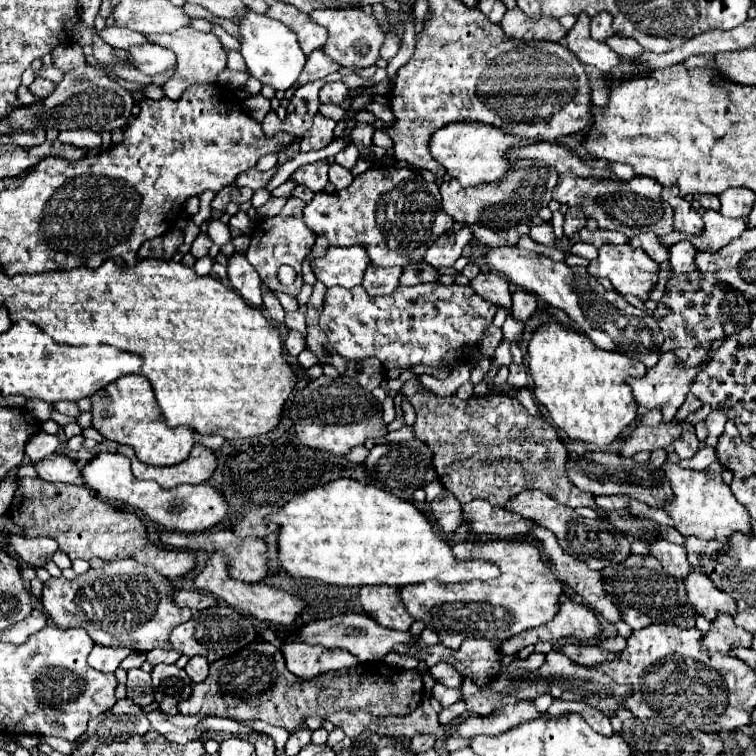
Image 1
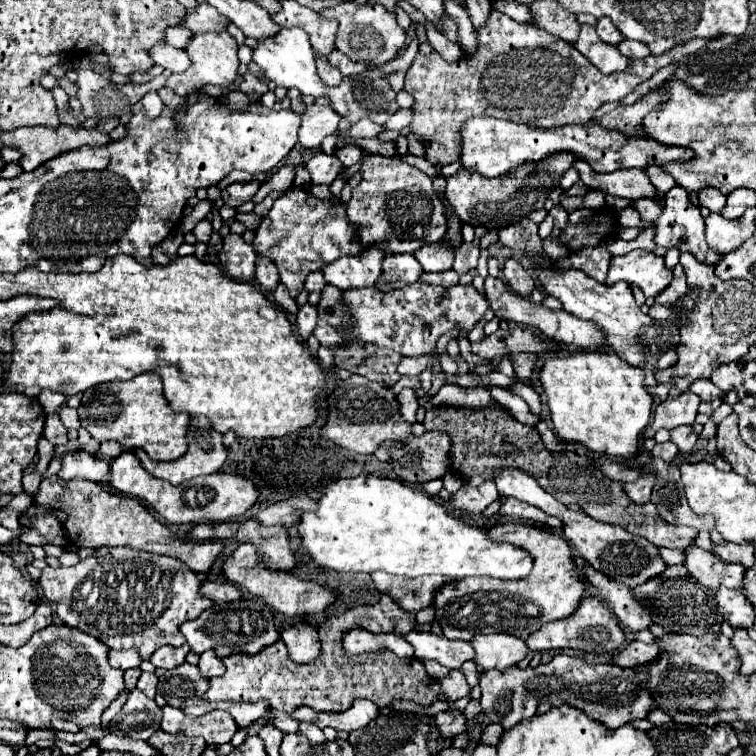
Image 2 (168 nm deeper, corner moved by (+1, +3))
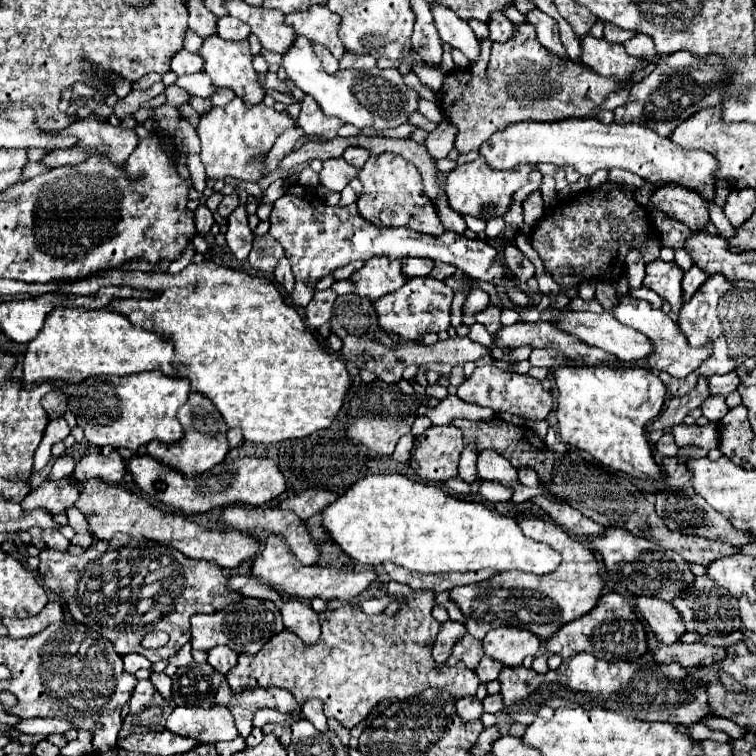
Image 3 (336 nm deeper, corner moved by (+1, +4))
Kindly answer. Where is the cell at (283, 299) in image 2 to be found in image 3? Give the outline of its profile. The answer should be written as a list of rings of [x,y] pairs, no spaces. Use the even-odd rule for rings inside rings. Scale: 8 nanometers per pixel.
[[[287,257],[279,259],[279,263],[275,267],[275,279],[283,285],[283,289],[287,293],[293,291],[293,273],[291,273],[291,265],[289,265],[289,259]]]

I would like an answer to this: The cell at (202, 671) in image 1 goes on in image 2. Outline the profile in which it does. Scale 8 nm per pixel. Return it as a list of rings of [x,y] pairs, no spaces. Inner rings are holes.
[[[207,650],[199,656],[199,664],[197,664],[201,676],[207,676],[207,678],[215,678],[215,676],[221,676],[225,672],[225,666],[223,662],[215,656],[215,652]]]

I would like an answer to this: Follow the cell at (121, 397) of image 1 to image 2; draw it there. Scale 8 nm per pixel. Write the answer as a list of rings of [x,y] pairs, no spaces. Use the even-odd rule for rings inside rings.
[[[145,372],[125,382],[103,382],[85,390],[79,416],[95,440],[115,440],[127,448],[143,448],[155,462],[177,460],[187,452],[189,414],[177,414],[169,408],[157,372]]]

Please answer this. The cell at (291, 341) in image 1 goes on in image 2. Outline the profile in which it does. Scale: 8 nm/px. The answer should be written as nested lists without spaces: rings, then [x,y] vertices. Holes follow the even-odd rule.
[[[303,304],[299,308],[299,314],[297,314],[297,332],[299,332],[299,336],[301,336],[303,342],[311,336],[313,328],[315,328],[315,322],[317,322],[317,310],[315,310],[315,306]]]

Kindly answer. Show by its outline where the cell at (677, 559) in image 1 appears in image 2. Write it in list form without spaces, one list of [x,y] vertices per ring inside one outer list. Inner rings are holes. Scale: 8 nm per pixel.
[[[697,546],[687,548],[687,552],[683,552],[685,556],[685,568],[687,572],[699,580],[699,584],[717,590],[719,586],[727,586],[727,588],[739,588],[741,580],[743,580],[743,566],[741,564],[731,564],[731,562],[723,562],[717,556],[713,556],[707,550],[701,550]]]

